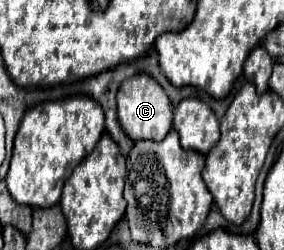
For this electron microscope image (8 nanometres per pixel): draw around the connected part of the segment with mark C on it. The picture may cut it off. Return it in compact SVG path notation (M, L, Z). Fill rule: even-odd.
M139 73L139 75L123 81L123 85L119 87L119 93L117 93L117 117L119 117L119 123L121 123L123 131L133 141L143 141L143 139L161 141L171 129L173 105L169 101L167 93L163 91L163 87L151 75Z

